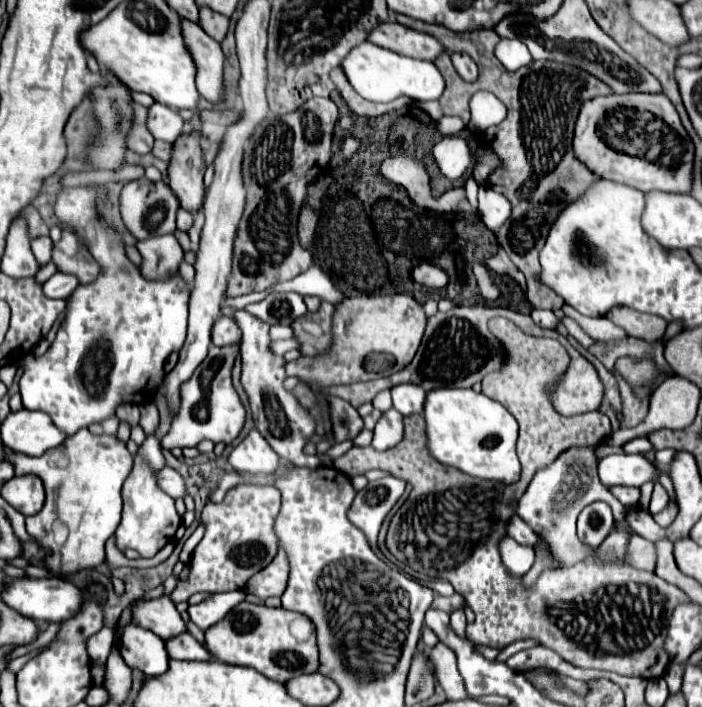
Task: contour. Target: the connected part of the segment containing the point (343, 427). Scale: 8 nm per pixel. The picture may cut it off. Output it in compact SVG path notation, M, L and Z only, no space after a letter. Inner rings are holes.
M329 397L329 403L331 403L331 421L333 421L335 439L337 441L355 439L363 429L363 419L359 417L357 409L337 397Z

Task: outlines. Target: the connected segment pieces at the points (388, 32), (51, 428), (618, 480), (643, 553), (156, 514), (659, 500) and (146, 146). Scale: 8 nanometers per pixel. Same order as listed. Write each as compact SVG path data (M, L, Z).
M381 23L377 29L371 31L369 41L399 55L425 59L431 63L441 57L443 51L447 51L435 37L399 23Z
M21 409L9 413L1 423L1 439L7 449L25 455L43 455L47 449L63 445L67 433L57 429L47 413Z
M640 454L607 455L599 461L599 477L603 485L641 487L647 481L657 483L661 469Z
M633 533L631 537L631 563L637 569L655 569L655 549L653 543L647 539L641 539L639 535Z
M155 433L147 435L147 439L143 441L135 455L133 469L123 485L123 519L115 531L115 545L119 551L135 549L141 557L153 557L171 541L177 527L181 525L181 517L175 511L175 501L157 485L157 473L163 467L165 457L161 441L157 439Z
M657 483L657 485L655 485L655 489L653 489L653 497L651 497L649 513L651 513L651 515L657 515L659 511L663 511L663 509L667 507L667 503L669 503L667 491L663 489L663 485L661 485L661 483Z
M133 103L135 107L135 123L133 123L133 129L131 129L131 137L129 137L129 149L139 153L139 155L147 155L153 151L153 143L155 139L151 137L151 131L147 129L147 107L139 105L139 103Z

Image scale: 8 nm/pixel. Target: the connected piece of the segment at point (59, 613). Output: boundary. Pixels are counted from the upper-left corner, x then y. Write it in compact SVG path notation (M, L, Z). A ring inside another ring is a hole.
M23 577L23 579L11 579L7 585L7 591L3 593L3 599L9 607L19 611L21 615L27 615L35 621L53 621L53 623L63 623L71 617L75 617L83 605L85 597L77 585L71 581L59 579L59 577L49 577L49 579L33 579L33 577Z

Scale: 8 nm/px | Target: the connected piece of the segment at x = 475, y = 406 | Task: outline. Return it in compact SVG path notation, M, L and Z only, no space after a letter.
M435 389L427 393L423 417L427 423L427 449L441 465L455 467L481 479L513 483L519 479L519 459L515 455L517 421L503 405L475 393L473 389Z

